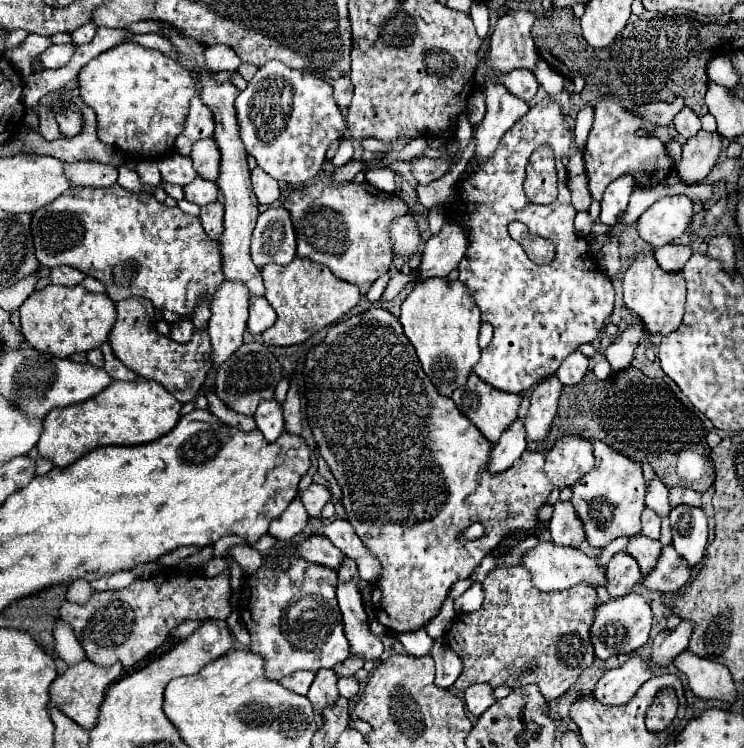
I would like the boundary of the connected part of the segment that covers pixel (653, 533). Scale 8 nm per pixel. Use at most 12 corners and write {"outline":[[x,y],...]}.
{"outline":[[650,508],[642,514],[642,534],[660,538],[660,516]]}

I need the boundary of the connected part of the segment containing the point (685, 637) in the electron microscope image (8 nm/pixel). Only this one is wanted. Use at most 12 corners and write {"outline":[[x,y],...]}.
{"outline":[[692,622],[654,638],[650,662],[668,666],[688,648]]}

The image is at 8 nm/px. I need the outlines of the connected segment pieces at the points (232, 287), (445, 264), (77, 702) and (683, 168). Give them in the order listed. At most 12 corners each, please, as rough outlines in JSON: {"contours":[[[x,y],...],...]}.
{"contours":[[[224,280],[212,298],[214,364],[242,344],[248,288]],[[448,218],[428,238],[412,284],[448,276],[464,258],[468,236]],[[90,660],[68,668],[50,686],[50,708],[78,726],[98,722],[106,690],[122,664]],[[700,130],[682,146],[684,184],[708,176],[722,150],[718,132]]]}

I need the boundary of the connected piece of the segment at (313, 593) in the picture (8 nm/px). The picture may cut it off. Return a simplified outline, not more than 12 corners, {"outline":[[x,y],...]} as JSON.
{"outline":[[290,558],[244,578],[268,680],[350,656],[336,572]]}

